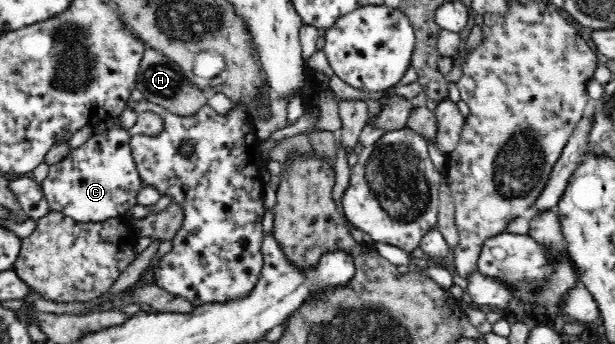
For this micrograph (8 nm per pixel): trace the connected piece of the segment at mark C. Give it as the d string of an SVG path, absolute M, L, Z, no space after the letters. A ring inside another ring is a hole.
M146 110L136 117L136 124L129 131L122 129L117 124L117 118L115 121L116 128L101 134L93 133L80 148L72 150L60 162L49 165L48 174L41 182L41 187L51 210L64 213L78 222L100 222L100 220L104 221L106 218L125 215L126 210L136 204L136 194L140 190L140 175L138 175L136 163L132 159L128 138L134 134L150 137L158 136L163 130L163 120L160 114Z

